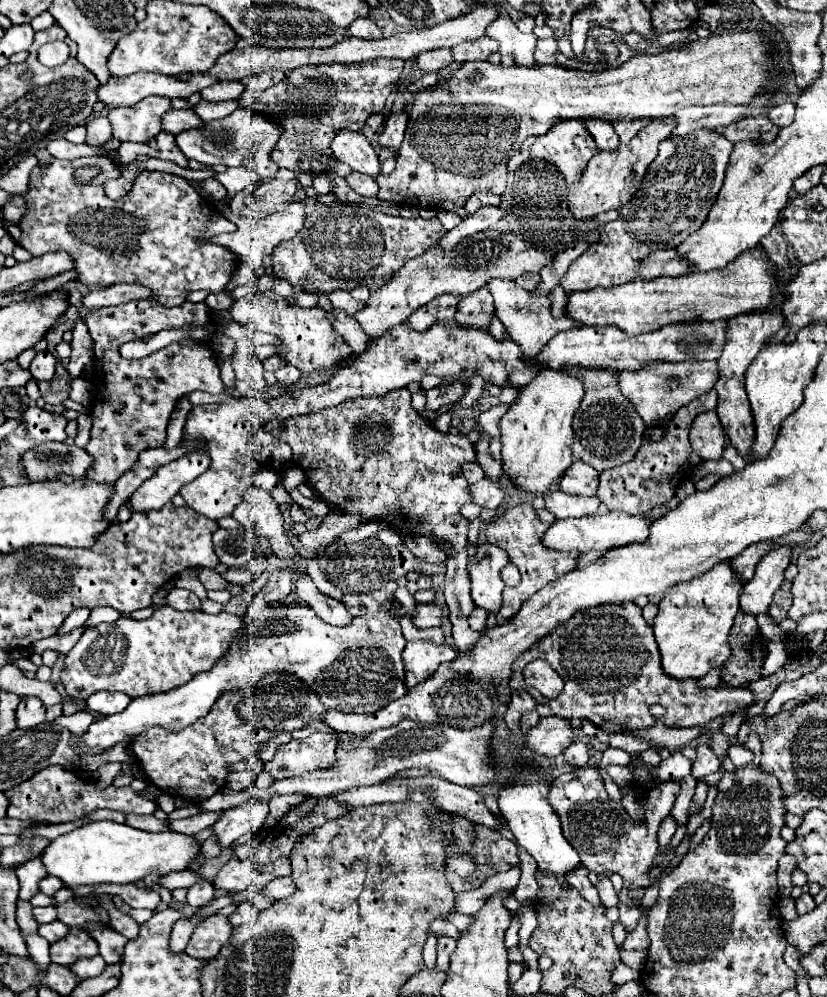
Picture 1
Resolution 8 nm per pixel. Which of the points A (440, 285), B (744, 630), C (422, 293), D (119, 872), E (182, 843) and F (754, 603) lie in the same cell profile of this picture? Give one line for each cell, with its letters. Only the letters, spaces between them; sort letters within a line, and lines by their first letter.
A C
B
D E
F

